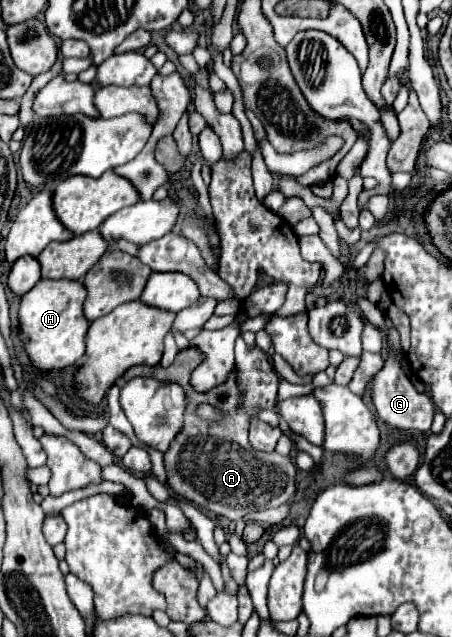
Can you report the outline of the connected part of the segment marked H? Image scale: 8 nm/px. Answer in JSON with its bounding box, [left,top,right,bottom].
[19,280,89,374]

